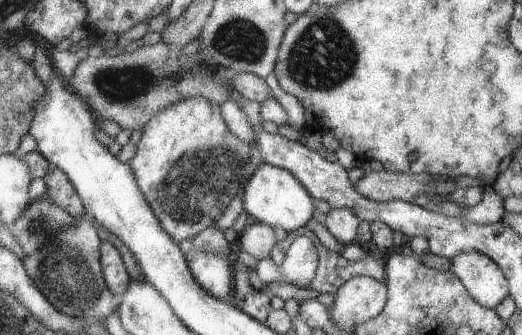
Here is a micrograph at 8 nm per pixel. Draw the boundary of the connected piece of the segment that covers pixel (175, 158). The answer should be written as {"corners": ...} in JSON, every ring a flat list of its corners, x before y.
{"corners":[[202,97,182,99,157,112,141,132,135,155,128,160,128,164,164,230,179,244,186,238,193,239,208,227,230,228,242,214,242,196,247,182,254,177,256,166,248,160,248,146,232,134,226,124,222,105]]}

